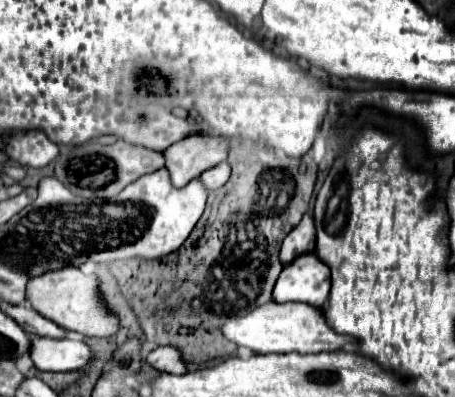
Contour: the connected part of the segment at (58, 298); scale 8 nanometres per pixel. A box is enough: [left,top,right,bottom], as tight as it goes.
[27,267,119,337]

